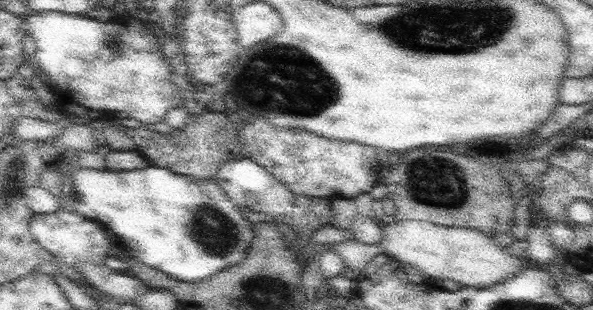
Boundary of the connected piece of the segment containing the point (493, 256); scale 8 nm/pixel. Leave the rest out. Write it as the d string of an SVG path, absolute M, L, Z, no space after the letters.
M387 220L383 221L383 240L379 246L390 257L397 259L400 263L414 266L418 271L429 275L432 279L451 279L460 285L470 287L492 287L495 283L504 283L507 279L512 279L520 274L522 270L534 266L528 256L521 258L511 254L504 245L498 244L494 238L484 235L480 230L469 227L446 227L424 220Z

